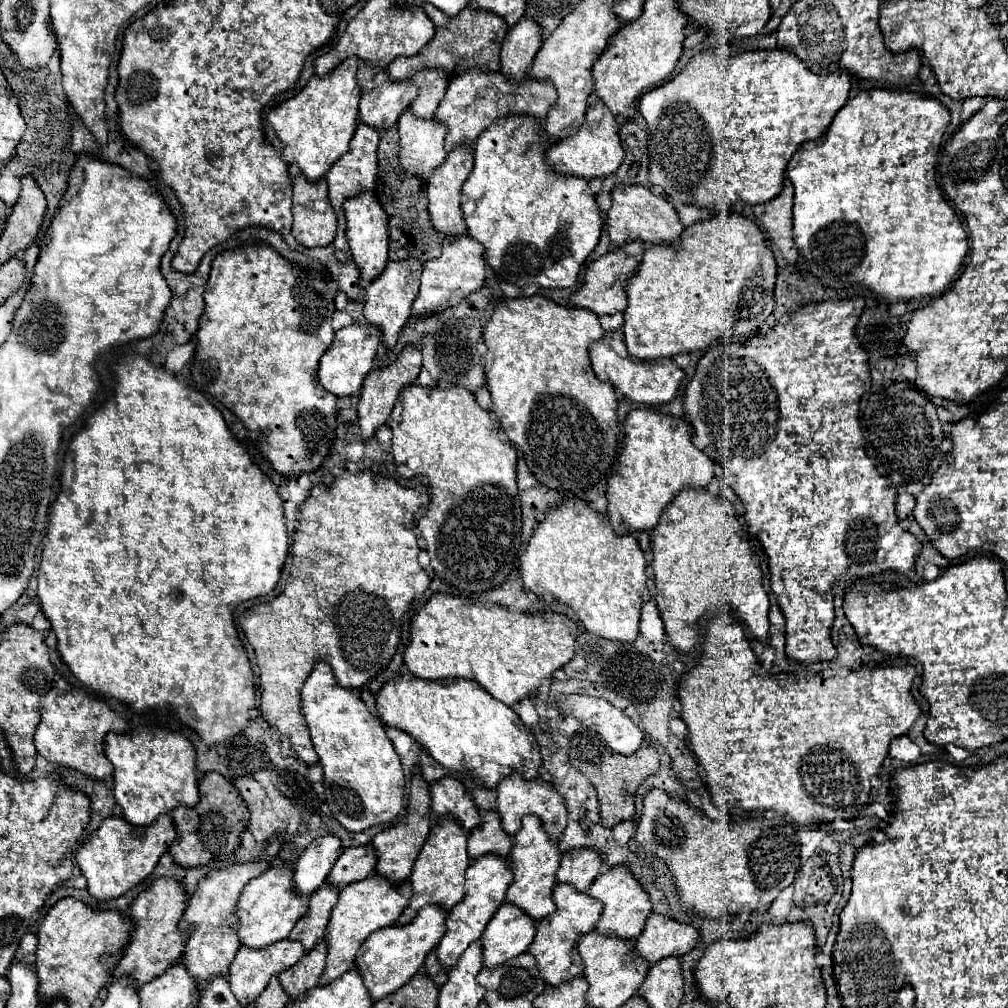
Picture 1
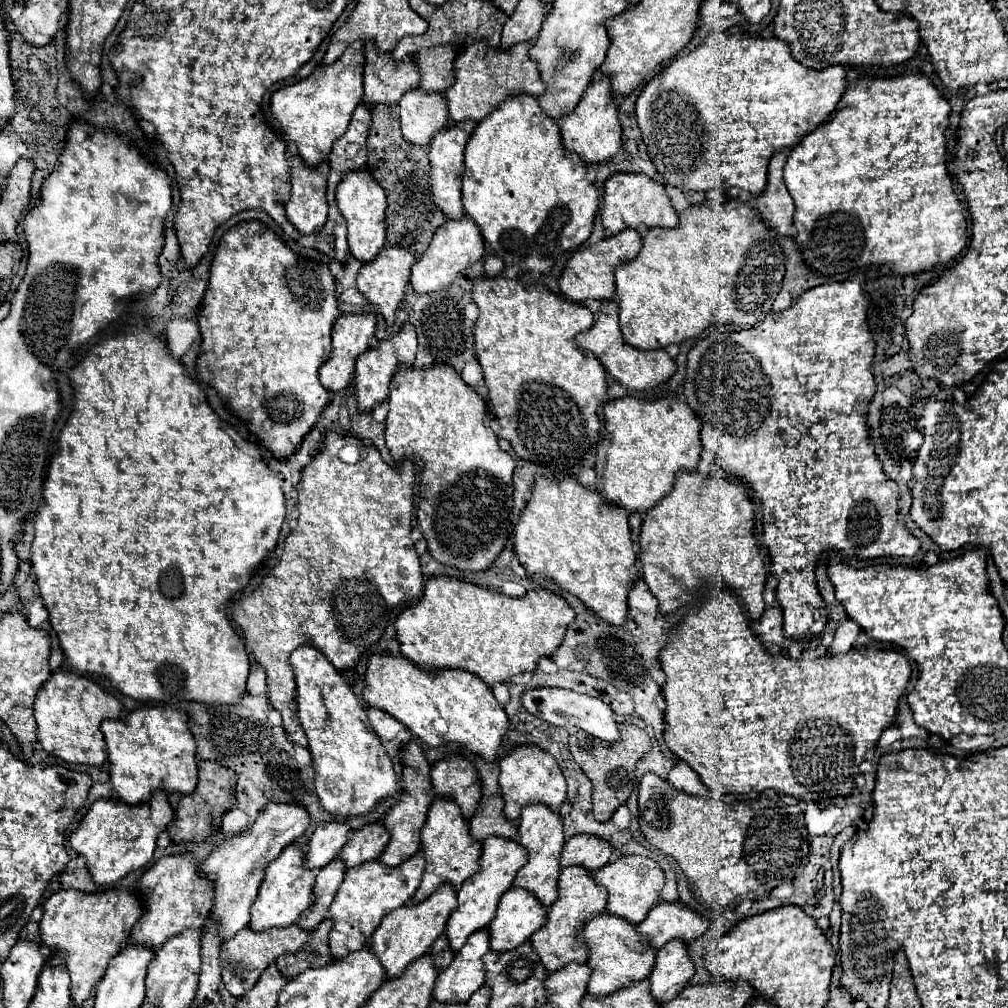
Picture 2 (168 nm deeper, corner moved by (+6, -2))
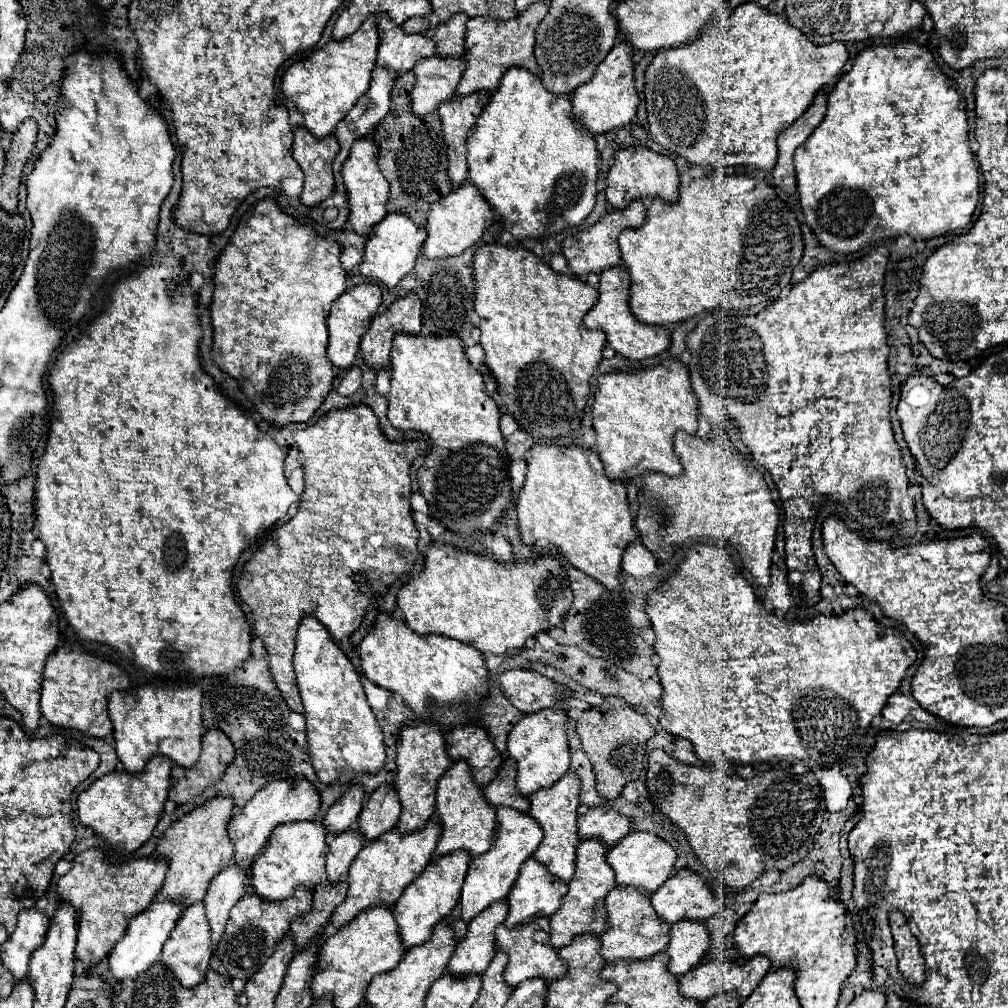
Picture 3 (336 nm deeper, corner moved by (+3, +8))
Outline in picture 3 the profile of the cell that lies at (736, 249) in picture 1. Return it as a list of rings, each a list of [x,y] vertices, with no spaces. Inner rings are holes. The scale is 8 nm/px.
[[[717,170],[715,174],[703,176],[699,180],[693,180],[689,186],[681,188],[677,204],[665,204],[665,200],[651,200],[649,208],[647,208],[645,224],[641,228],[637,228],[637,230],[627,228],[627,230],[621,232],[621,236],[619,236],[619,250],[621,250],[623,266],[625,266],[625,270],[629,272],[629,278],[631,278],[631,288],[629,288],[629,308],[631,308],[631,314],[639,322],[643,322],[643,324],[661,326],[661,324],[685,322],[687,318],[693,318],[693,316],[697,316],[699,312],[705,312],[705,310],[715,310],[715,308],[747,310],[751,306],[767,306],[767,304],[775,302],[779,296],[785,294],[785,290],[791,284],[791,272],[799,264],[799,260],[803,256],[803,242],[801,242],[801,230],[799,230],[795,214],[773,192],[773,188],[767,182],[755,180],[751,176],[727,176],[727,174]]]

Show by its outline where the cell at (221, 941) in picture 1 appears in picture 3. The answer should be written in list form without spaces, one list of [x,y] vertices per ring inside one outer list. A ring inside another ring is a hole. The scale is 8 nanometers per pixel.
[[[283,780],[283,782],[269,782],[265,788],[261,788],[261,792],[257,792],[253,796],[253,800],[249,800],[245,804],[245,808],[241,810],[241,814],[237,818],[231,820],[227,834],[229,840],[233,842],[235,854],[233,854],[233,862],[239,864],[241,868],[245,868],[247,872],[247,884],[245,884],[245,892],[251,894],[253,888],[253,864],[259,858],[259,854],[265,850],[273,830],[279,824],[285,822],[299,822],[299,820],[313,820],[313,816],[319,812],[321,800],[317,790],[313,788],[311,782],[307,780]]]

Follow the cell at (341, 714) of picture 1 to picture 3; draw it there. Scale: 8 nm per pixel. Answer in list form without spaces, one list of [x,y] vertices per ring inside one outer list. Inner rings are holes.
[[[303,618],[297,632],[293,668],[305,706],[307,744],[317,778],[329,784],[353,784],[357,774],[375,774],[385,766],[385,744],[367,704],[361,676],[317,618]]]

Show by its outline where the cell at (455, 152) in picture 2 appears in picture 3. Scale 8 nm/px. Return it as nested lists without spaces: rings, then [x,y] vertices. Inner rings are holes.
[[[477,92],[465,98],[455,96],[453,100],[439,106],[443,122],[443,140],[447,144],[447,172],[451,184],[457,188],[467,180],[467,132],[481,116],[489,94]]]

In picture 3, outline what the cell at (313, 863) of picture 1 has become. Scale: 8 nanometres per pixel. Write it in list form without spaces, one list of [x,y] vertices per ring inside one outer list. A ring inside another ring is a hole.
[[[351,786],[325,814],[325,828],[331,836],[337,836],[341,832],[347,832],[351,828],[357,826],[357,816],[363,808],[363,798],[365,794],[361,792],[361,788]]]

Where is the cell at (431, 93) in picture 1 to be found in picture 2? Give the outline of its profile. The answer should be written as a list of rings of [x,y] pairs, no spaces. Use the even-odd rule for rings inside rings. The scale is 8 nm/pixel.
[[[434,46],[434,50],[420,50],[416,66],[422,74],[420,88],[424,92],[444,92],[454,84],[454,46]]]

